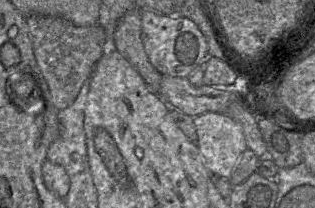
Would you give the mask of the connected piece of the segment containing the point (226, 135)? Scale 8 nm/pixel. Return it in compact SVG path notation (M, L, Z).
M205 112L193 119L197 132L196 145L206 168L214 177L229 179L241 154L247 149L242 127L226 113Z

